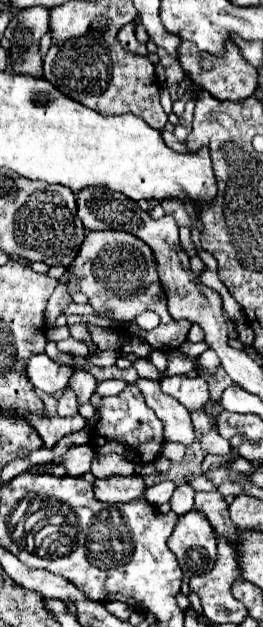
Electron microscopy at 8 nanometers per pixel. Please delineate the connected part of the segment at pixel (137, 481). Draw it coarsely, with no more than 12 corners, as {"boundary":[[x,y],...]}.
{"boundary":[[108,476],[94,480],[102,502],[128,502],[144,494],[144,480]]}

